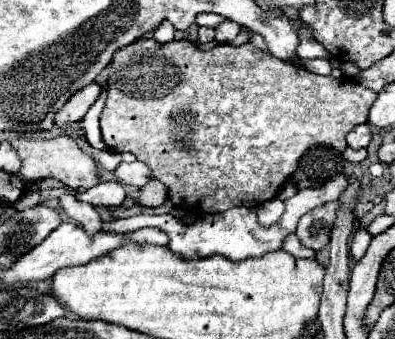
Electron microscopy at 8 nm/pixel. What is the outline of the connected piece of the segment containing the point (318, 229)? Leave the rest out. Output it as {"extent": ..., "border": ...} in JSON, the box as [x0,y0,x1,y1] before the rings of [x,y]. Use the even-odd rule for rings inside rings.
{"extent":[296,202,340,250],"border":[[[328,202],[324,206],[318,206],[304,214],[296,228],[296,236],[306,248],[322,250],[330,242],[330,232],[334,228],[334,220],[338,214],[340,202]]]}

